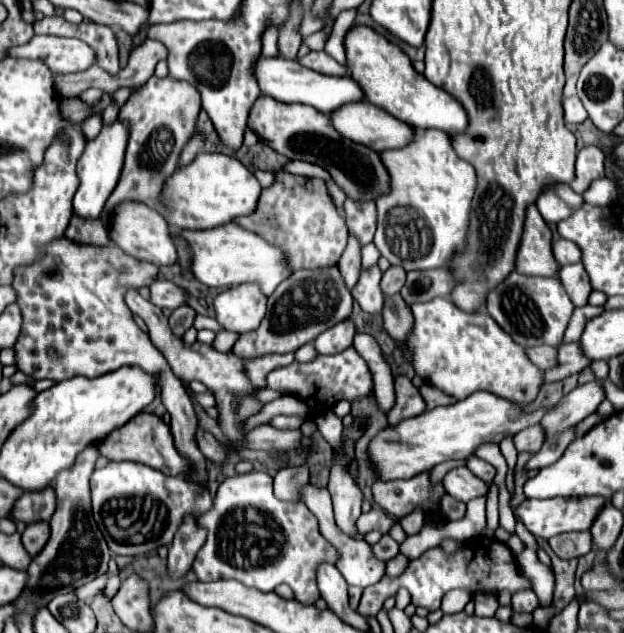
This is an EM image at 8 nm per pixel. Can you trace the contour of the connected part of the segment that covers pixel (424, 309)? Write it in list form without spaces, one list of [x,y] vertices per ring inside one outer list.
[[[436,297],[426,303],[412,303],[410,305],[414,315],[414,327],[408,335],[408,351],[412,353],[412,365],[416,373],[430,385],[436,385],[440,391],[454,395],[456,399],[464,399],[474,391],[490,391],[494,395],[512,399],[514,403],[530,403],[538,395],[538,389],[542,385],[542,371],[524,355],[524,349],[510,339],[506,331],[500,329],[500,325],[494,323],[494,319],[486,313],[474,311],[462,311],[456,307],[454,301],[446,297]]]

